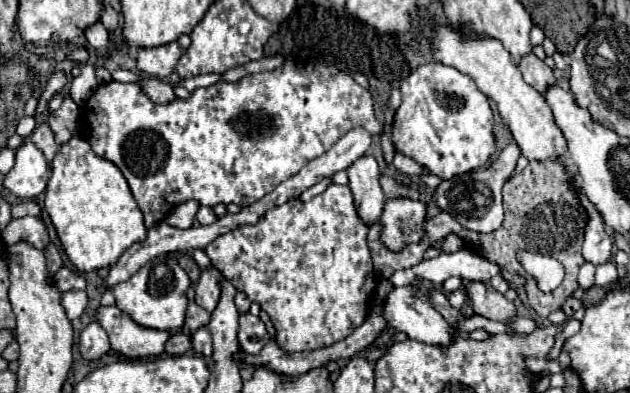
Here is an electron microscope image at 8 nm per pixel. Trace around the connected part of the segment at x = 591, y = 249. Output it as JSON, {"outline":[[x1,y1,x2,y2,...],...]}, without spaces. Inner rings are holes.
{"outline":[[575,189,575,193,579,195,579,203,583,203,583,209,587,211,589,217,585,227,585,239,583,239,583,257,585,261,591,261,595,265,609,261,613,239,605,231,603,217,599,215,599,211,595,211,595,205,587,199,587,195,583,195,581,189]]}

